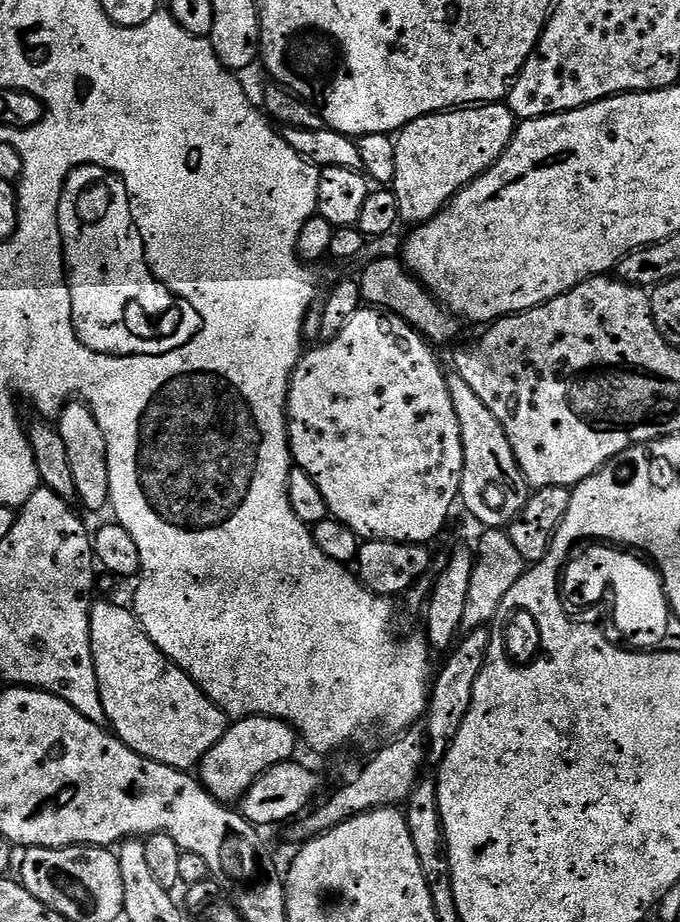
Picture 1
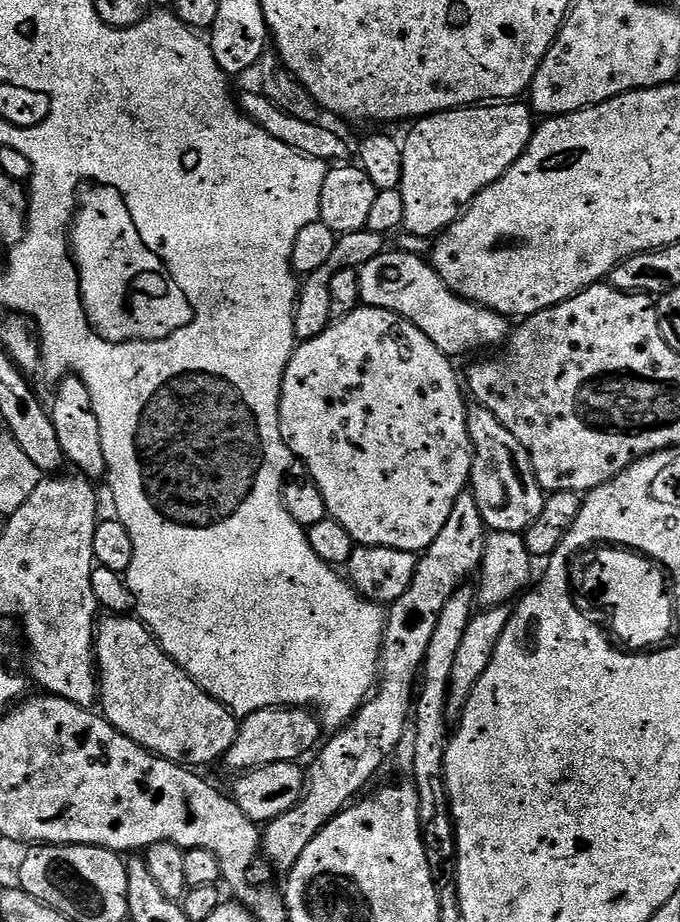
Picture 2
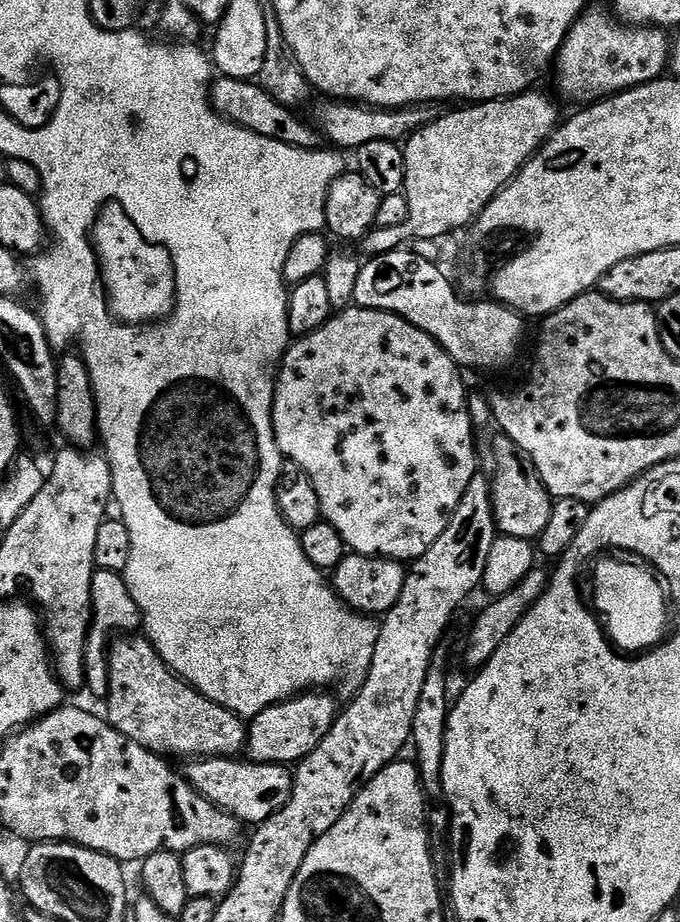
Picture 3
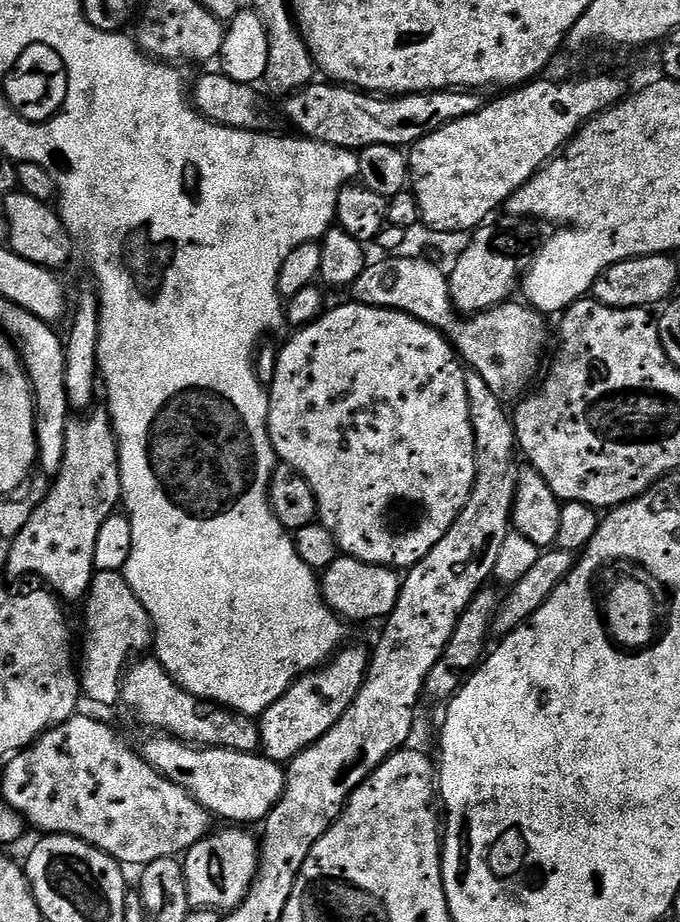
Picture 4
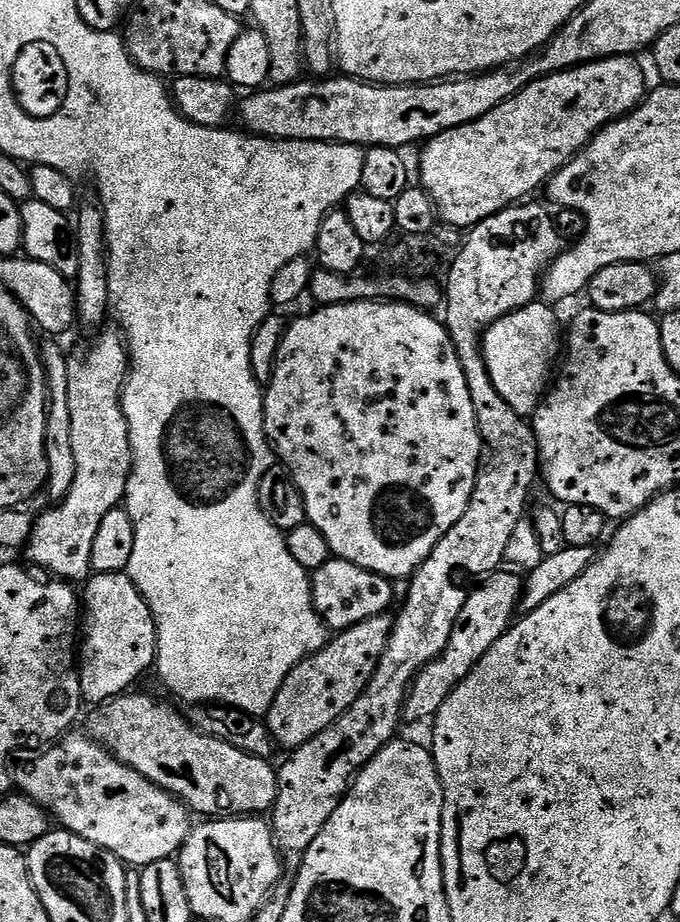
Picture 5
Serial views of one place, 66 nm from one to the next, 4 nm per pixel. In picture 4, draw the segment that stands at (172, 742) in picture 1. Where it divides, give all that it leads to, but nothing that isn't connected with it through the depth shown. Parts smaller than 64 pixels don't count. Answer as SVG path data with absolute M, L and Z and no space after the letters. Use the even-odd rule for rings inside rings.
M155 658L137 659L129 663L123 675L123 683L120 686L120 700L144 724L149 724L152 730L159 730L161 733L183 740L185 744L194 744L206 748L229 748L235 752L256 752L260 748L260 726L251 716L239 715L219 704L200 700L194 694L182 690L180 684L170 678L167 670L161 666L160 661Z

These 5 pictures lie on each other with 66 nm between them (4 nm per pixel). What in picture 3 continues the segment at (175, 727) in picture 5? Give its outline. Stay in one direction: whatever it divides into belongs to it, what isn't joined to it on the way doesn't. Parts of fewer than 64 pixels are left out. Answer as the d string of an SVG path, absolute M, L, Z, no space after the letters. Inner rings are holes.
M196 758L189 764L187 780L212 804L249 826L261 824L290 802L293 773L283 764L257 764L247 758Z

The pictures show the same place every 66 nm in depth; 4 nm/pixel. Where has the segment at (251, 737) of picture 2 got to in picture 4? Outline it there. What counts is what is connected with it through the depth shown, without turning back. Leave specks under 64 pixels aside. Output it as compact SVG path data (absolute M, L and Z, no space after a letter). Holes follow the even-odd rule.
M367 647L347 648L337 652L326 666L295 680L284 691L282 698L278 698L278 702L274 702L258 717L260 748L268 759L281 766L287 765L299 752L318 742L318 738L322 738L322 734L326 734L326 730L330 730L330 726L334 726L334 722L346 714L350 702L354 702L358 690L364 685L370 659Z

